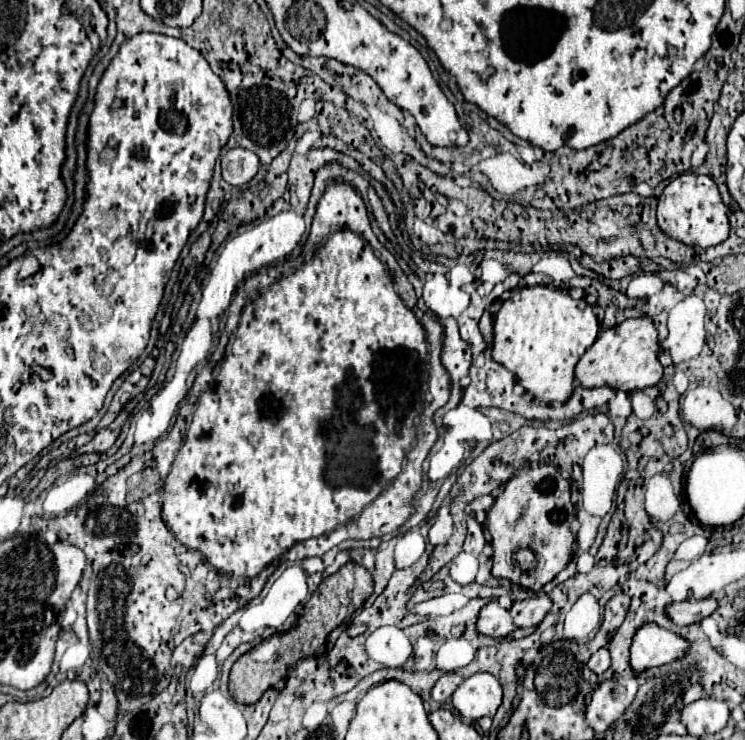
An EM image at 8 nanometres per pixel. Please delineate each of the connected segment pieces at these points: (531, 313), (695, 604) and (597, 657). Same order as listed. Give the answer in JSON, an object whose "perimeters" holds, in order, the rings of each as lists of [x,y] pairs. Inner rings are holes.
{"perimeters":[[[[548,286],[522,288],[496,314],[492,358],[514,372],[534,398],[546,404],[564,402],[574,390],[574,366],[596,342],[598,330],[598,318],[586,300],[576,300]]],[[[704,598],[704,600],[684,600],[678,604],[668,606],[668,616],[680,626],[688,626],[694,622],[700,622],[702,618],[710,616],[718,608],[718,600]]],[[[600,648],[590,660],[588,660],[588,664],[586,664],[594,674],[598,674],[600,678],[608,672],[608,668],[610,668],[610,654],[608,654],[608,648]]]]}

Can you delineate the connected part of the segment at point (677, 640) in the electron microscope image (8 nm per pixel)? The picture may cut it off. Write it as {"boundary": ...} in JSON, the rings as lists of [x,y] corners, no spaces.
{"boundary":[[[656,622],[640,626],[630,646],[630,668],[638,674],[650,668],[658,668],[682,658],[690,648],[690,642]]]}

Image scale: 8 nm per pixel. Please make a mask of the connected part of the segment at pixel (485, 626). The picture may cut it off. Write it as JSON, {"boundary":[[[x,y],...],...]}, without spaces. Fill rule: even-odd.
{"boundary":[[[492,600],[490,604],[486,604],[480,610],[480,618],[478,618],[478,630],[486,636],[492,638],[506,638],[512,630],[514,630],[514,622],[512,622],[512,614],[510,610],[502,608],[498,604],[498,600]]]}

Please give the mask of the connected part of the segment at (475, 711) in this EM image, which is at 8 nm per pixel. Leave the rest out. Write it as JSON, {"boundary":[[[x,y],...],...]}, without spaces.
{"boundary":[[[472,674],[466,678],[456,692],[452,694],[452,706],[466,720],[480,720],[482,716],[494,716],[498,706],[502,704],[502,688],[500,682],[488,674]]]}

